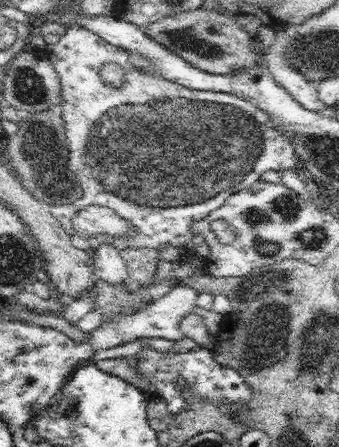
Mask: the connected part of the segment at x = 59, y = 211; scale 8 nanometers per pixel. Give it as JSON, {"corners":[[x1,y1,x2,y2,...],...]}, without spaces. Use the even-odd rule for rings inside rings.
{"corners":[[69,25,66,28,66,33,62,36,61,40,46,46,45,53,49,57,55,72,59,75,59,83,61,83,61,99,63,102,59,104,62,108,62,117,65,125,65,134,68,140,69,156,67,158,69,170,75,172,79,179,81,189,83,189,83,196,77,199,77,202,71,203,70,205,47,204,49,212,62,224,62,227,70,234,72,243,80,249,92,248,96,250,97,246,102,244,113,245,118,251,129,248,151,248,159,249,160,246,176,246,177,248,184,246,191,242,193,238,193,231,191,231,191,224,197,222,197,220,203,220,205,216,209,216,209,212,216,208,219,208,231,194,241,192,242,190,248,189,255,181,258,181,263,173,267,170,295,170,297,171,300,167,299,158,296,156,294,144,291,142,286,132,281,132,274,127,271,122,270,116,263,112,260,108,257,108,251,102,247,102,243,98,239,98,234,94,228,92,213,92,211,90,205,92,197,92,197,90,189,90,189,88,183,88,179,84,169,82,165,77,161,75,147,75,138,72,135,67,130,64,129,55,127,51,122,47,118,47,102,40,97,33,86,29,83,25],[116,63,119,64,124,71,124,84,119,87,113,87,109,83,105,83,101,79,100,71,105,64],[163,102,175,102,175,106,155,106,155,104,163,104],[89,204,106,206,113,209,117,215,125,217,133,227,133,235,126,238,121,236,120,238,110,238,107,234,97,234,97,236,91,236,91,238,82,238,76,235,75,229,72,227,72,218,78,213,78,210,89,206]]}

